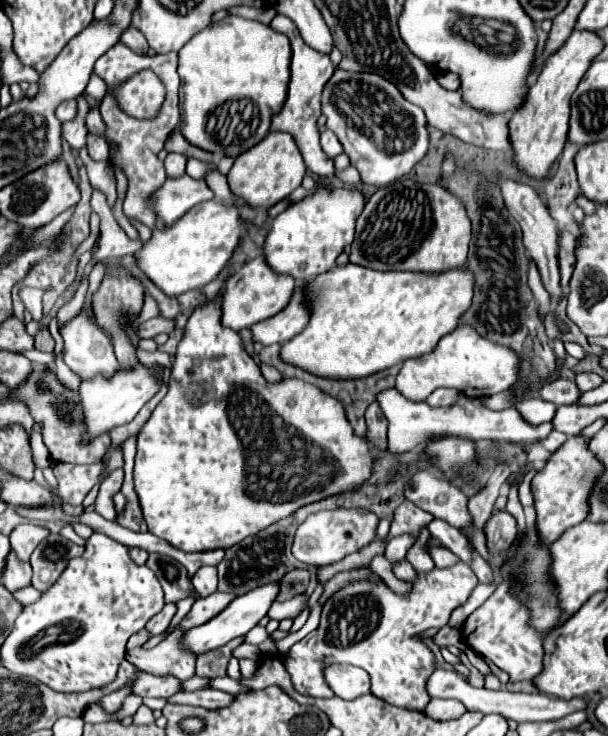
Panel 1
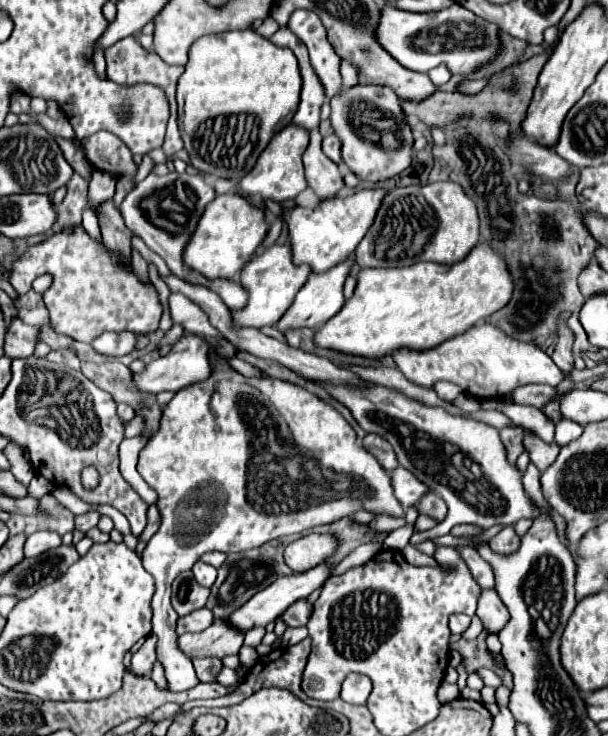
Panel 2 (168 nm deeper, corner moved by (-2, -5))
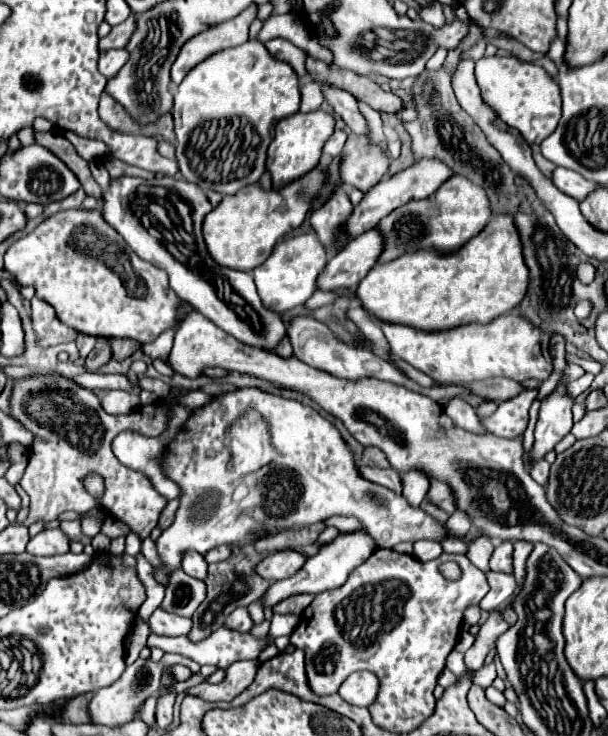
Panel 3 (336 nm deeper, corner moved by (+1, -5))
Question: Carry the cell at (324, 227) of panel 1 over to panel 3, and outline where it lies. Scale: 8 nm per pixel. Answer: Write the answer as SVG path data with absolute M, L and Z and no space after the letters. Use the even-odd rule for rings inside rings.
M421 159L417 163L413 163L411 167L391 175L389 179L383 179L379 185L375 185L369 193L365 193L363 201L353 209L353 215L349 217L345 229L351 237L357 237L359 233L365 233L367 229L373 229L383 217L387 217L389 213L393 213L395 209L403 207L409 201L419 201L419 199L427 199L431 193L435 193L449 177L453 177L453 169L449 169L443 161L437 159Z

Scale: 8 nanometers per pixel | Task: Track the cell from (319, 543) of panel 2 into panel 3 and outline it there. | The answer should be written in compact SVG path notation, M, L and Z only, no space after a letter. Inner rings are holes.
M277 551L259 561L255 565L255 573L265 581L275 583L279 579L287 579L293 573L297 573L303 567L303 561L305 557L297 551Z

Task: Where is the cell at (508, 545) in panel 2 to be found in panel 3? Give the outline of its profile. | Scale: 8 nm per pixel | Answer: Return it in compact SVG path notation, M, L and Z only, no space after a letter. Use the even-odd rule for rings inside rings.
M509 541L499 543L491 555L491 571L513 573L513 545Z

